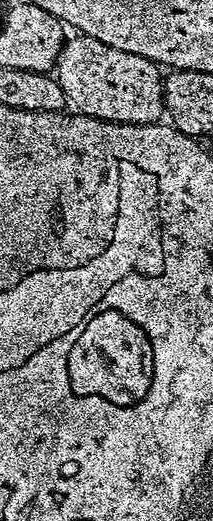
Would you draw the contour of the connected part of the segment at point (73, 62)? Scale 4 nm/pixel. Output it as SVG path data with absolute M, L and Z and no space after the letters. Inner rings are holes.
M76 32L65 41L62 52L54 67L54 76L64 93L64 101L75 113L91 118L101 118L103 122L125 122L126 124L150 124L160 122L165 117L164 79L161 67L146 56L134 56L134 52L122 52L122 48L110 48L94 36Z

